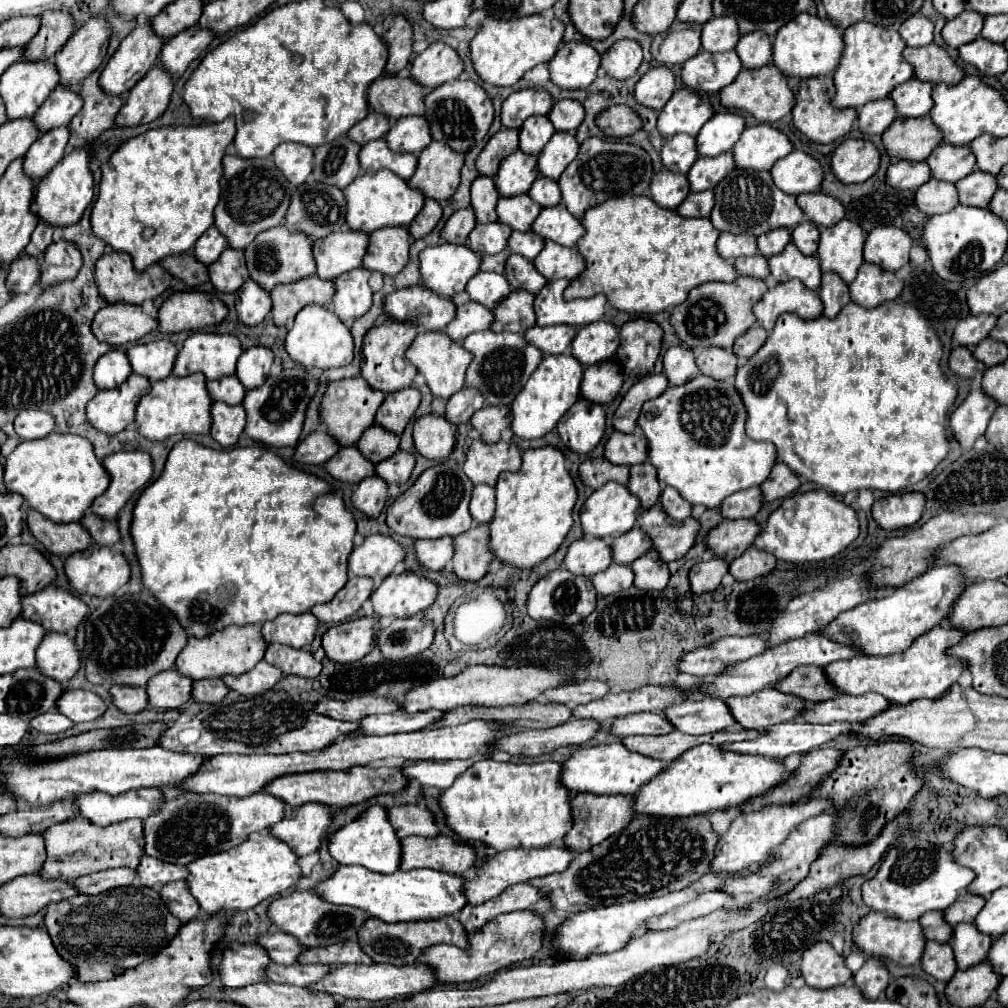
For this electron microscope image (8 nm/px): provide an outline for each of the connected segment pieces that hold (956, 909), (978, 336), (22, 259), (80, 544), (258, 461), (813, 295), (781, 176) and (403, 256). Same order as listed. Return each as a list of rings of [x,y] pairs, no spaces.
[[[964,891],[964,893],[960,893],[960,899],[956,899],[956,903],[952,907],[948,907],[948,911],[944,911],[944,919],[950,925],[962,923],[962,921],[966,921],[966,923],[974,921],[984,905],[986,905],[984,897]]]
[[[980,313],[980,315],[968,315],[962,319],[954,331],[954,345],[964,345],[964,347],[976,347],[982,339],[988,337],[988,333],[996,327],[996,315]]]
[[[20,255],[8,269],[8,289],[12,293],[26,293],[40,279],[38,259],[32,255]]]
[[[38,511],[28,513],[28,527],[50,553],[60,557],[84,551],[92,543],[92,537],[82,523],[54,523]]]
[[[182,439],[178,445],[174,445],[174,449],[172,449],[170,455],[168,455],[168,461],[166,461],[166,467],[164,467],[162,475],[160,475],[150,487],[146,487],[144,493],[140,495],[140,499],[138,499],[136,507],[134,507],[134,521],[132,521],[132,537],[134,537],[138,561],[140,561],[140,567],[142,567],[142,583],[144,583],[144,587],[150,589],[152,595],[154,595],[160,603],[164,603],[170,611],[174,611],[176,617],[180,619],[180,623],[184,625],[184,629],[186,629],[190,635],[194,635],[194,637],[210,635],[212,631],[220,631],[220,629],[224,629],[224,627],[228,627],[228,625],[232,625],[232,623],[236,623],[236,625],[244,625],[244,623],[248,623],[248,621],[250,621],[250,623],[266,623],[266,621],[276,619],[276,615],[280,615],[280,613],[310,611],[310,609],[312,609],[314,605],[318,605],[318,603],[328,603],[328,601],[332,601],[334,595],[348,583],[348,557],[350,557],[350,553],[352,553],[352,549],[354,549],[354,543],[352,543],[354,535],[356,535],[356,519],[354,519],[354,513],[346,507],[344,497],[342,497],[342,491],[332,489],[332,487],[330,487],[324,479],[320,479],[318,475],[314,475],[314,473],[310,473],[310,471],[304,471],[304,469],[296,467],[294,463],[284,461],[284,459],[282,459],[280,455],[276,455],[272,449],[262,447],[262,445],[232,447],[232,449],[220,449],[220,451],[216,451],[216,449],[210,449],[210,447],[206,447],[206,445],[202,445],[202,443],[194,441],[194,439]]]
[[[792,279],[786,283],[778,283],[770,289],[754,307],[754,315],[758,323],[772,331],[776,319],[782,313],[798,313],[802,319],[816,319],[822,315],[822,299],[816,291],[804,287],[800,279]]]
[[[792,151],[772,167],[774,183],[792,195],[818,191],[824,179],[822,165],[804,151]]]
[[[384,227],[370,233],[370,245],[362,267],[380,271],[382,275],[398,275],[408,263],[410,241],[408,227]]]

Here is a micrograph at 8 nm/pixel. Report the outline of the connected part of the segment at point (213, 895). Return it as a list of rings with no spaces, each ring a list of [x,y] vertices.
[[[264,829],[260,833],[248,835],[248,839],[244,843],[240,843],[238,847],[232,847],[232,849],[216,853],[216,855],[204,855],[204,857],[188,863],[186,865],[186,869],[188,869],[186,883],[188,883],[188,891],[196,897],[198,905],[210,915],[214,915],[218,911],[246,911],[246,909],[256,907],[260,901],[276,897],[276,895],[284,893],[288,887],[292,887],[302,875],[296,861],[298,861],[298,857],[292,853],[292,849],[286,847],[280,839],[272,837],[268,829]]]

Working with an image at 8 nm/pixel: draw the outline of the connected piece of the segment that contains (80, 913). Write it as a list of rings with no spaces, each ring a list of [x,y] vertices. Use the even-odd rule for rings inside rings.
[[[130,885],[100,895],[76,895],[46,907],[44,927],[58,955],[74,965],[78,981],[114,979],[126,969],[156,955],[178,933],[180,921],[170,915],[154,889]]]

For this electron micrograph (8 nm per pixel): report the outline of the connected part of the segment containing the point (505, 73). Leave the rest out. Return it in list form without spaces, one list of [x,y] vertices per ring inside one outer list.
[[[528,15],[520,19],[486,19],[470,43],[470,55],[476,73],[482,81],[508,87],[514,85],[526,71],[538,63],[546,63],[554,57],[558,43],[564,37],[564,23],[560,19],[546,19],[544,15]]]

